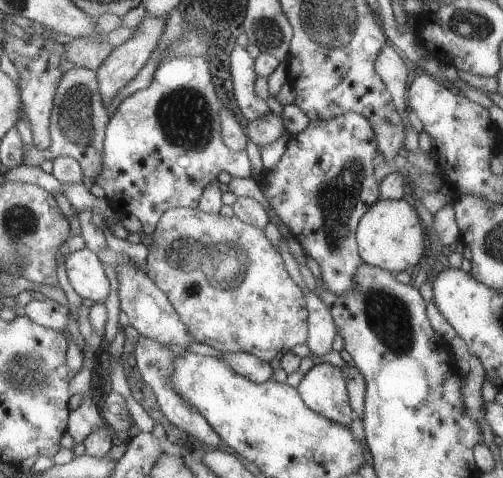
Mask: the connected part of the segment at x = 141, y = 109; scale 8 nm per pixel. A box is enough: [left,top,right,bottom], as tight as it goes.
[95,55,252,236]

